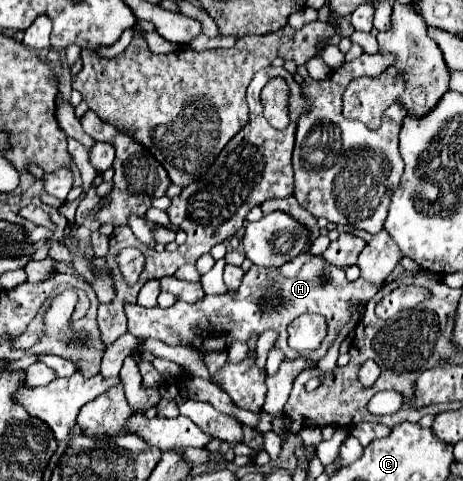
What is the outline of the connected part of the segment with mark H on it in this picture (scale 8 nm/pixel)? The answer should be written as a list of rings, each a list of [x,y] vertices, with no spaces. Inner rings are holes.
[[[300,253],[298,257],[284,263],[282,267],[252,265],[246,271],[242,285],[236,293],[226,291],[222,295],[204,295],[196,303],[176,301],[168,309],[126,305],[128,332],[136,338],[162,339],[166,345],[192,347],[200,357],[206,357],[210,351],[228,351],[234,339],[248,343],[250,337],[260,337],[264,331],[274,329],[278,333],[274,347],[284,353],[284,361],[294,361],[298,357],[320,361],[326,355],[330,345],[322,345],[316,351],[300,355],[298,351],[294,351],[286,345],[288,323],[292,323],[302,313],[322,313],[328,319],[330,337],[334,331],[338,337],[338,331],[350,321],[348,303],[352,299],[368,301],[374,297],[374,293],[378,289],[380,287],[376,287],[364,279],[348,281],[346,277],[340,277],[340,269],[324,263],[322,257],[316,257],[312,253]],[[226,337],[230,337],[230,343]]]

